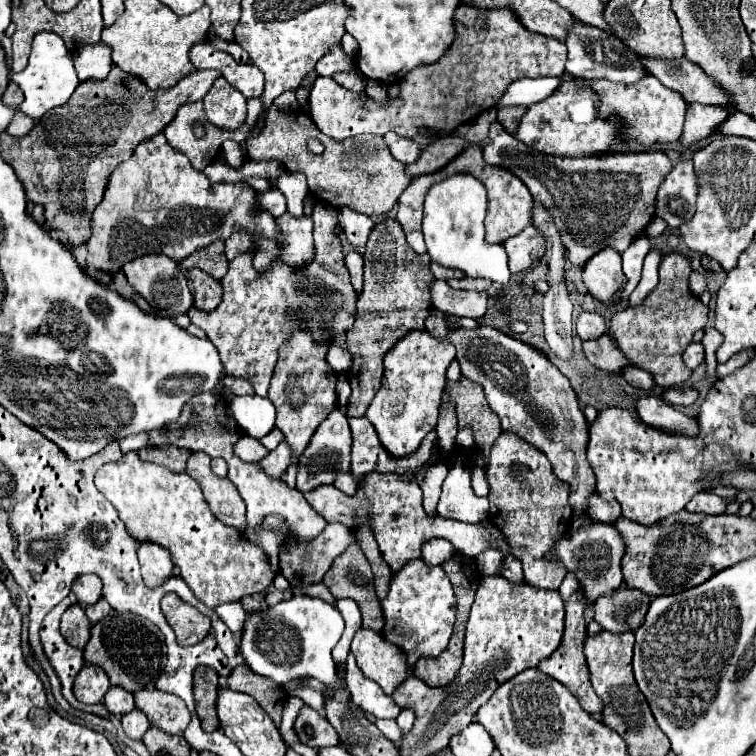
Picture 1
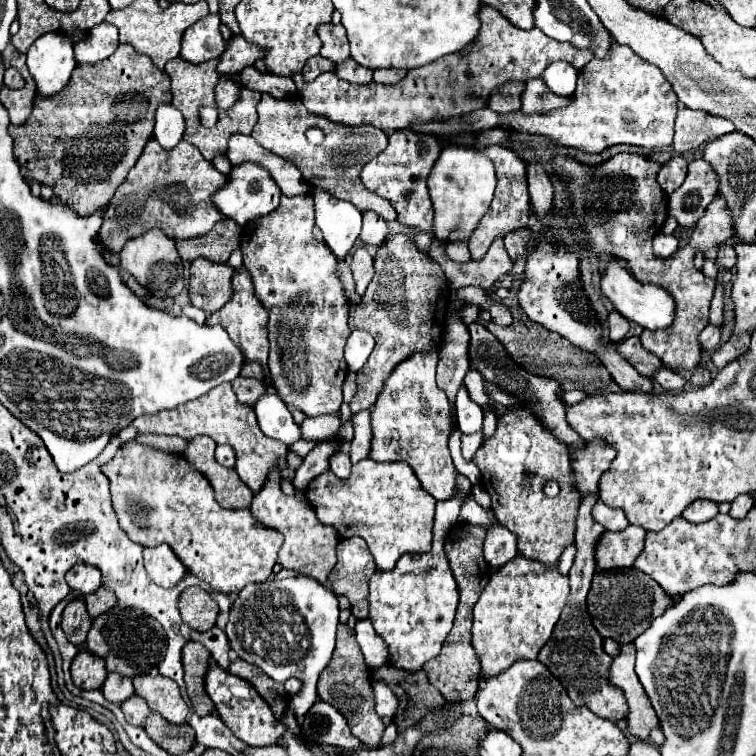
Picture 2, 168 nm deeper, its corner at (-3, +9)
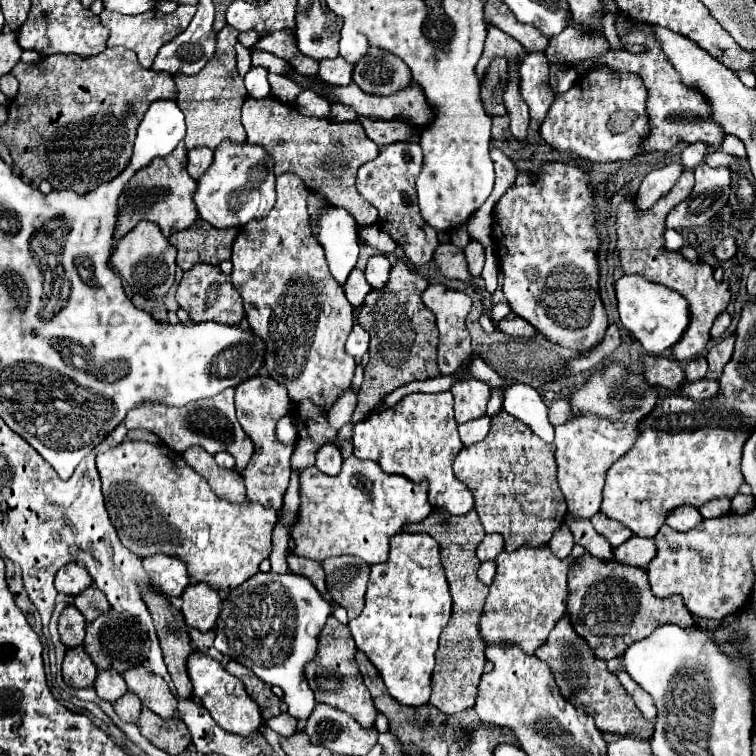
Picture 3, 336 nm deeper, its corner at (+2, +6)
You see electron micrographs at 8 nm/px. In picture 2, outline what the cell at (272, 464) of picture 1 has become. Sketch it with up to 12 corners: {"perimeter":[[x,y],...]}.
{"perimeter":[[334,414],[306,418],[300,424],[300,438],[322,442],[340,428]]}

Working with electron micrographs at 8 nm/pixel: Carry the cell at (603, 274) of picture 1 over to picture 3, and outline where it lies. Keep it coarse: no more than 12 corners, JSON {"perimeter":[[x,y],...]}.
{"perimeter":[[641,275],[617,285],[621,323],[661,355],[689,327],[683,295]]}

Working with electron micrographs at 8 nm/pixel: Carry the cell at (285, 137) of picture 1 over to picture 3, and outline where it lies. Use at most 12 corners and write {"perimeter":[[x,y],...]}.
{"perimeter":[[247,97],[247,143],[275,175],[377,223],[355,189],[379,147],[361,125],[303,117],[291,103]]}

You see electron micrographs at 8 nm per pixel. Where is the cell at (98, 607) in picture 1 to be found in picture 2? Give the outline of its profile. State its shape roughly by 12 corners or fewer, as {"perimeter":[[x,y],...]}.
{"perimeter":[[106,586],[84,598],[88,614],[110,610],[116,604],[116,594]]}

